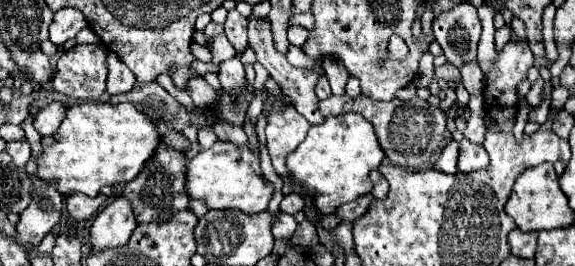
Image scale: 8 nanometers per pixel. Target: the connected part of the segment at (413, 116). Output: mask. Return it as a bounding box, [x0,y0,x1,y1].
[319,95,447,169]

